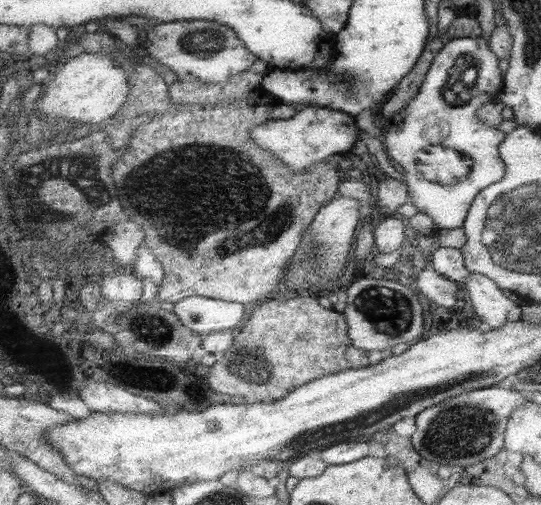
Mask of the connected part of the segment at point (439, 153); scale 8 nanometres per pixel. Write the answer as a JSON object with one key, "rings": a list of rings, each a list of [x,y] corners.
{"rings":[[[481,36],[453,39],[437,53],[419,94],[409,103],[409,107],[386,121],[386,138],[383,138],[385,149],[388,156],[405,169],[410,203],[421,213],[432,217],[438,229],[463,228],[479,193],[507,175],[507,167],[499,150],[507,135],[498,131],[497,127],[486,126],[477,116],[477,111],[485,103],[500,99],[504,78],[498,55],[490,49],[486,39]]]}

